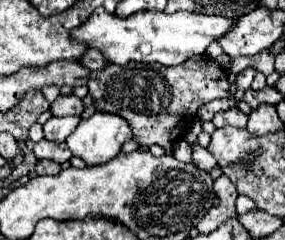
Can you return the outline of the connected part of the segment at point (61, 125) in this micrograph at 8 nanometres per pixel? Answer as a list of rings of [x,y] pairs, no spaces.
[[[65,116],[65,118],[49,118],[45,124],[43,124],[43,132],[45,132],[45,138],[47,140],[53,140],[53,142],[65,142],[65,138],[75,130],[75,126],[79,124],[81,118],[77,116]]]

